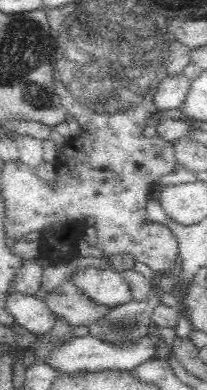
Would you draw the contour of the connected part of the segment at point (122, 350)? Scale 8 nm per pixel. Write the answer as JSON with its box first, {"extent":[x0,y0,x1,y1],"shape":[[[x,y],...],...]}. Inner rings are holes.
{"extent":[45,335,157,374],"shape":[[[87,335],[86,337],[74,337],[69,339],[63,346],[58,345],[53,352],[47,353],[45,360],[55,371],[59,371],[63,374],[97,372],[104,371],[105,369],[117,369],[117,371],[128,369],[128,371],[136,371],[139,365],[156,357],[157,343],[157,337],[155,335],[149,335],[137,346],[117,347],[102,342],[101,339],[95,339],[91,335]]]}

